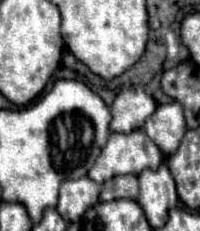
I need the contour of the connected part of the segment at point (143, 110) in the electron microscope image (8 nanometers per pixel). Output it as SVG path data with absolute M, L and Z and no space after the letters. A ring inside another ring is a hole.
M142 87L122 89L110 107L112 111L110 131L130 133L134 129L142 129L144 121L154 113L154 109L156 101Z

